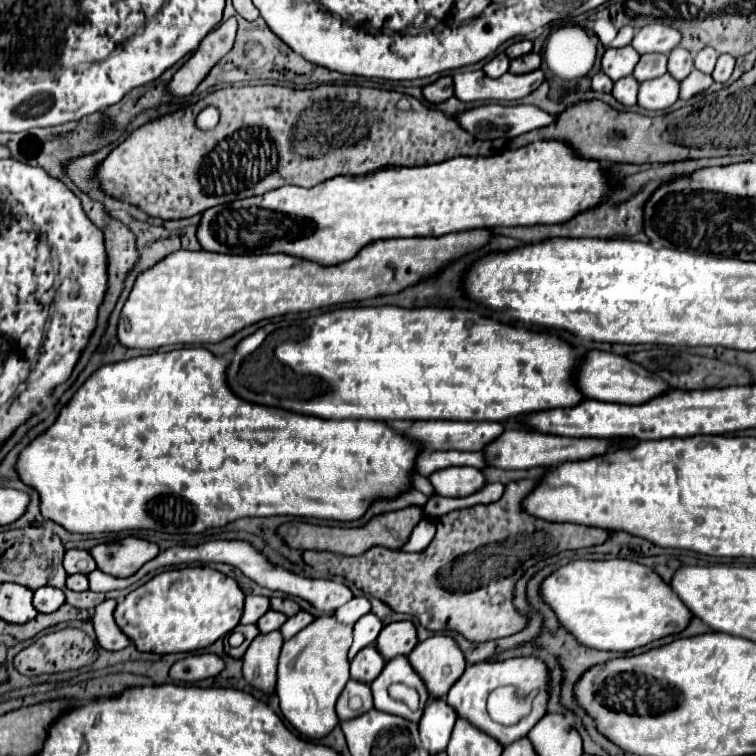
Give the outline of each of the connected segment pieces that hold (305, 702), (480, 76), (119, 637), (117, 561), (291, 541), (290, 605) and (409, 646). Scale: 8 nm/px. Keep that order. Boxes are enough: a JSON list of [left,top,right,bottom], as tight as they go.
[[275,616,353,740],[453,70,543,102],[91,600,129,652],[89,538,159,578],[279,506,423,556],[271,598,299,616],[377,622,417,660]]

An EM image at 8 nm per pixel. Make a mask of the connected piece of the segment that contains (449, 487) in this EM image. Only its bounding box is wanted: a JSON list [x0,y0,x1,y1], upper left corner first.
[429,466,485,496]

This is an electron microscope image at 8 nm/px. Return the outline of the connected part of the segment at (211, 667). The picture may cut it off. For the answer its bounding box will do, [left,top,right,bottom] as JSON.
[169,654,225,682]

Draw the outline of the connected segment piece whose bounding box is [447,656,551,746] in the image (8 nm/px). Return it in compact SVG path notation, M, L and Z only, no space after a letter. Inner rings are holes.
M509 658L503 662L477 662L465 668L463 676L455 682L455 686L449 690L447 694L447 702L449 706L453 706L457 710L457 714L465 720L469 720L473 726L477 726L479 730L483 730L485 734L497 738L503 746L523 738L529 734L529 730L537 724L537 720L541 720L547 714L547 702L549 702L549 684L551 684L551 676L549 676L549 666L541 660L541 658ZM513 684L519 688L521 694L529 694L531 690L537 690L537 696L533 700L533 708L531 714L521 718L517 724L513 726L503 726L491 720L489 712L487 712L487 696L499 688L499 686L507 686Z

